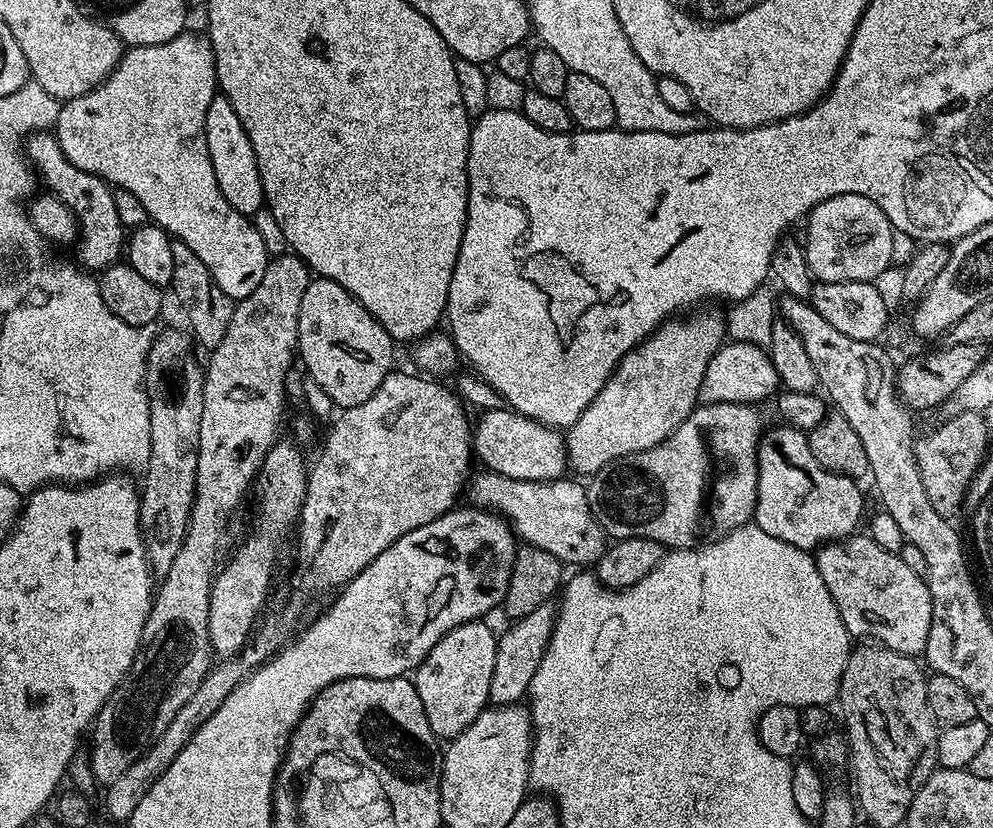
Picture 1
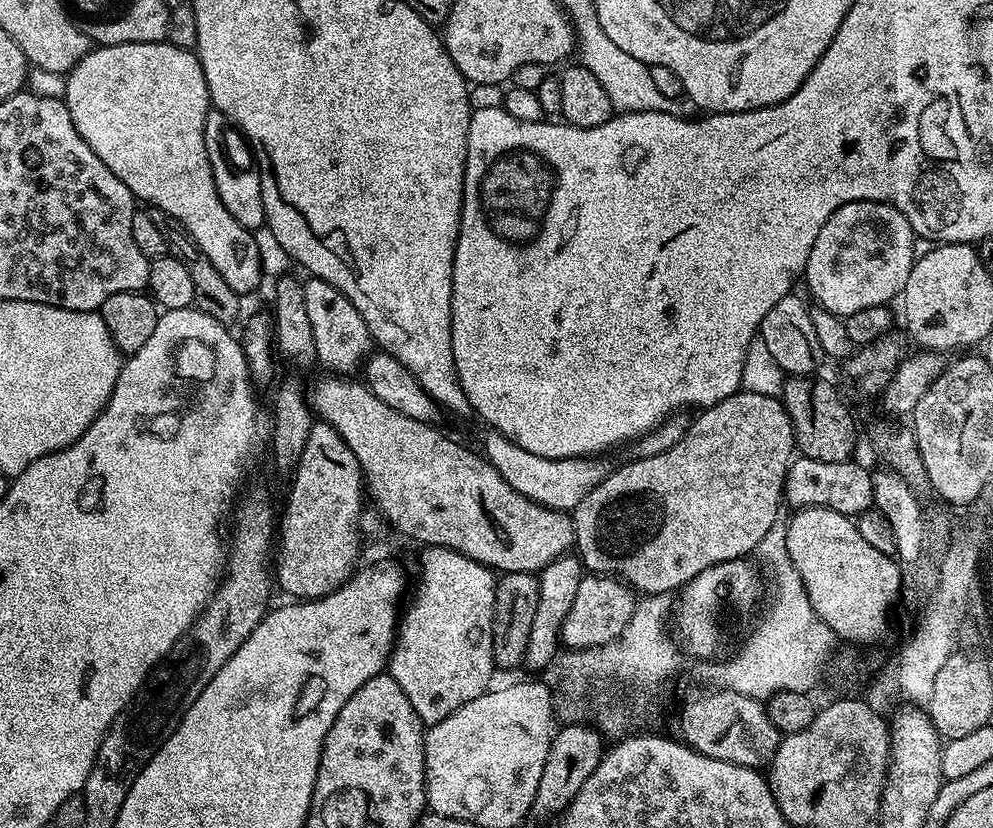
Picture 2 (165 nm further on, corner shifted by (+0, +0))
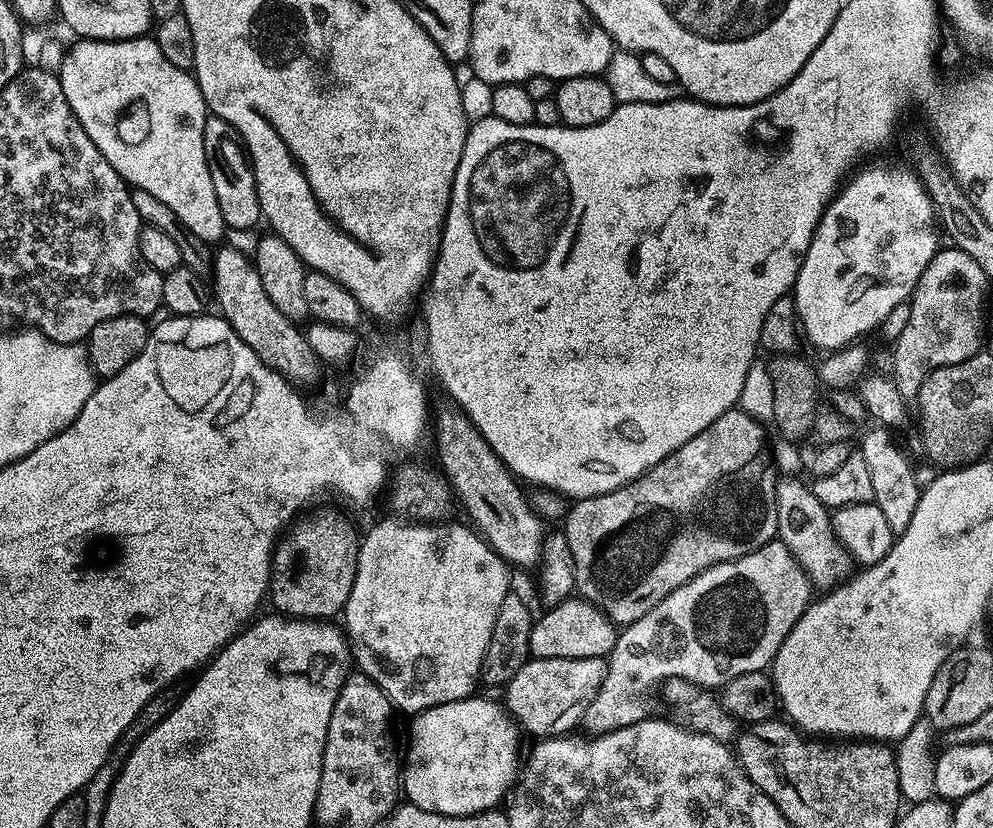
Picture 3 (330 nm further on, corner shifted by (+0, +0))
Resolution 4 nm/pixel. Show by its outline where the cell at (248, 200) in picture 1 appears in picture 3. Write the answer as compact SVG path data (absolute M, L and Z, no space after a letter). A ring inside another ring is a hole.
M209 115L204 124L204 145L206 162L210 166L210 178L214 182L214 194L218 194L218 210L222 210L225 225L229 229L252 228L256 223L261 223L256 176L236 129L222 118Z

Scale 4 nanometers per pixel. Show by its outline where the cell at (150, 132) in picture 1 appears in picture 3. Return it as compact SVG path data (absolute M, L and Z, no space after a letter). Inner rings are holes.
M148 34L138 36L134 40L86 40L80 38L75 43L73 48L71 45L65 51L64 61L58 75L62 82L62 90L66 94L66 102L70 102L70 110L74 110L74 114L78 118L78 122L82 122L86 134L90 134L94 146L106 158L106 162L110 162L110 166L114 166L114 170L121 180L146 190L150 194L154 194L154 198L166 202L166 206L170 206L170 210L174 210L174 214L178 214L178 218L182 218L185 226L200 240L213 242L212 240L222 239L224 232L226 233L226 225L222 218L222 210L218 210L218 194L214 194L214 182L210 178L210 166L206 162L206 146L204 145L204 124L210 113L202 98L202 90L196 84L195 75L178 66L170 66L170 62L166 62L162 50L156 45L155 39Z

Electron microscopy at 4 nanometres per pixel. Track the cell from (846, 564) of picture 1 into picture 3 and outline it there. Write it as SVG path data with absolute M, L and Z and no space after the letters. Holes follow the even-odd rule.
M792 474L779 477L776 482L776 523L778 538L798 558L800 565L807 569L809 579L815 585L825 584L831 590L837 584L848 579L850 575L850 557L845 548L838 542L832 529L829 509L825 507L813 489Z

